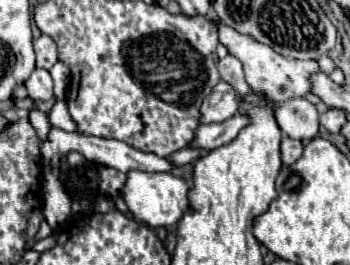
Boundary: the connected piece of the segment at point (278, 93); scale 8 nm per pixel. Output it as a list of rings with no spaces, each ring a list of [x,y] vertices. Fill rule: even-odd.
[[[211,16],[211,20],[213,20],[215,30],[219,34],[219,42],[229,50],[229,54],[233,54],[235,58],[241,60],[245,80],[253,90],[263,90],[263,94],[267,94],[267,98],[271,98],[273,102],[285,102],[285,100],[305,96],[311,92],[311,88],[313,88],[311,76],[319,72],[317,60],[293,60],[293,58],[281,56],[271,46],[261,44],[259,40],[251,38],[249,34],[237,32],[235,28],[221,22],[217,16]]]

